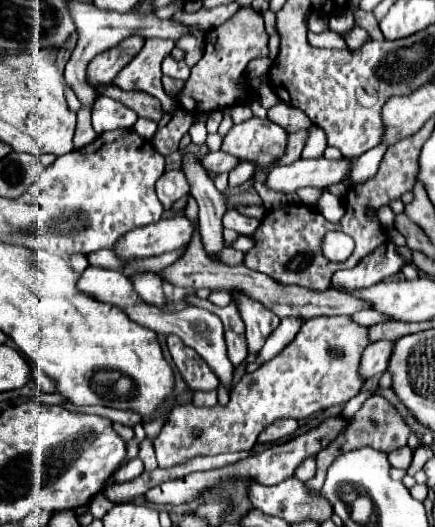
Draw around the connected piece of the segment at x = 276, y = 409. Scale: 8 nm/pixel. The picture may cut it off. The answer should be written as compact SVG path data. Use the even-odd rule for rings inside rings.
M350 317L306 319L290 345L236 383L228 407L176 407L154 441L158 467L172 467L196 455L252 449L258 433L278 419L306 419L312 413L346 403L364 383L358 377L358 363L366 345L366 329ZM196 427L202 429L202 435L192 439Z

